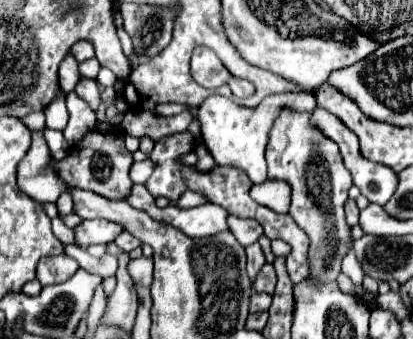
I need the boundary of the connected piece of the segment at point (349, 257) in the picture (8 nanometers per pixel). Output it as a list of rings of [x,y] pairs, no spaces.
[[[352,241],[348,243],[348,251],[342,259],[342,271],[354,281],[354,283],[362,283],[362,277],[364,277],[364,271],[362,271],[362,263],[358,261],[358,257],[354,255],[354,249],[352,249]]]

